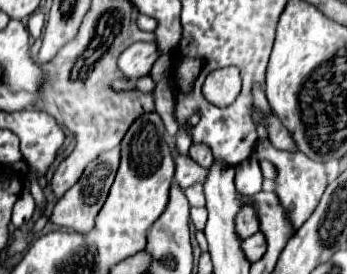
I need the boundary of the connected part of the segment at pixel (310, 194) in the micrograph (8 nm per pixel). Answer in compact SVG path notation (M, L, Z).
M262 139L256 143L254 155L258 159L268 159L278 167L278 177L276 177L276 195L278 199L282 199L282 207L286 209L286 213L290 213L290 221L294 221L296 229L298 225L302 225L312 211L316 209L318 201L322 199L324 189L328 187L328 175L324 169L324 163L314 161L310 157L306 157L304 153L286 153L286 151L278 151L272 147L272 143L268 139Z

